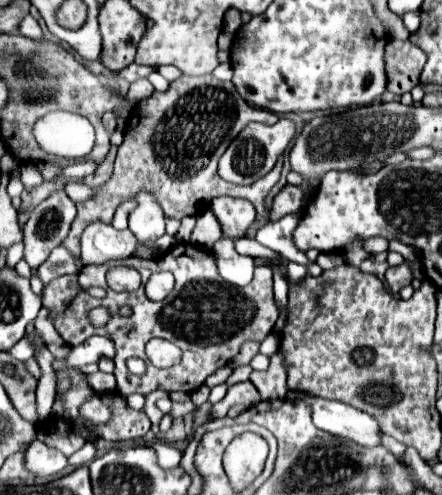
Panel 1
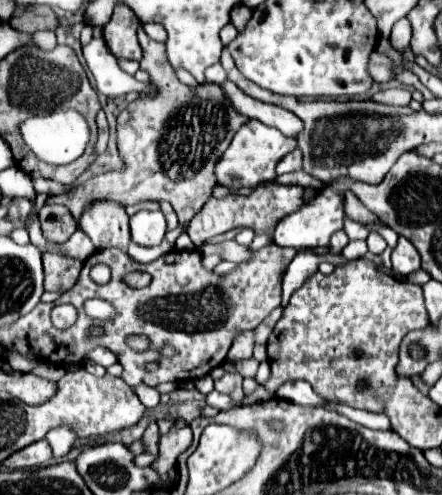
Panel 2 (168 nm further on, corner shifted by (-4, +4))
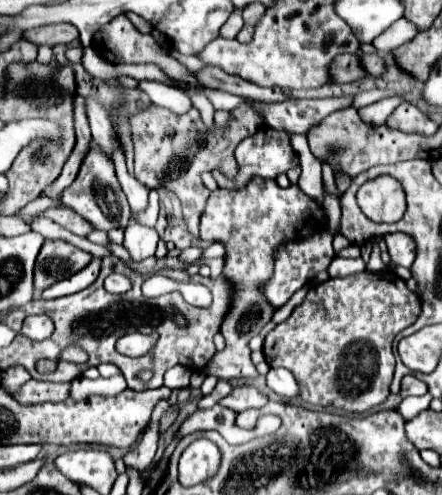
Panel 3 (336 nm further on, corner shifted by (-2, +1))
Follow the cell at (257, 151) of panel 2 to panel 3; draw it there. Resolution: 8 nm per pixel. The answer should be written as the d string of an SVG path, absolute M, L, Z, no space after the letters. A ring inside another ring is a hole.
M262 125L254 135L242 139L234 151L234 157L240 165L240 173L234 181L222 177L220 171L212 171L216 183L220 189L230 189L230 191L238 191L242 187L246 187L254 177L264 177L264 179L276 179L280 173L286 173L288 169L296 167L298 165L298 155L294 155L294 149L290 147L290 139L288 139L288 133L284 131L278 131L278 129L272 129L268 125ZM230 183L230 185L226 185Z

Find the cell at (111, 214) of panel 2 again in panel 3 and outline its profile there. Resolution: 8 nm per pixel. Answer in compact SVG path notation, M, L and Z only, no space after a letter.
M92 143L90 153L86 155L86 159L80 167L76 181L60 193L60 201L66 207L80 213L96 231L110 231L114 227L126 229L126 225L130 223L130 207L128 207L124 191L120 189L120 183L116 179L114 165L106 155L102 155L98 151L98 147L94 143Z

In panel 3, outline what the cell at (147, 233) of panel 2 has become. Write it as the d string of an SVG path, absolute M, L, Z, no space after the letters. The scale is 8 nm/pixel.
M132 221L124 231L124 247L130 251L134 261L144 261L148 257L154 257L158 239L160 237L154 227L146 227L136 221Z

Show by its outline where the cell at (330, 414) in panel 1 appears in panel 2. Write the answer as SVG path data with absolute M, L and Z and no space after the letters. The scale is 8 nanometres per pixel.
M296 380L296 382L284 382L280 388L278 388L278 398L282 400L288 400L288 402L294 402L294 404L300 404L300 406L320 406L324 404L326 400L316 396L316 392L312 390L312 386L304 380Z

